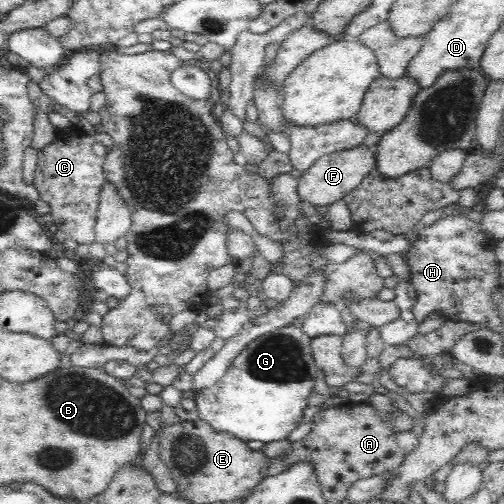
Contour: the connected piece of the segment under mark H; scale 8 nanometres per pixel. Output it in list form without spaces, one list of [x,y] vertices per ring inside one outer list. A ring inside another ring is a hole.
[[[448,216],[444,219],[436,220],[431,226],[426,226],[419,230],[417,240],[410,245],[408,250],[402,250],[400,256],[410,266],[410,283],[418,293],[418,302],[414,305],[413,314],[418,324],[433,311],[439,311],[445,315],[446,319],[464,320],[466,322],[479,322],[497,333],[502,330],[502,321],[494,313],[494,307],[490,303],[492,294],[500,288],[497,281],[499,273],[497,271],[497,260],[494,255],[494,242],[485,233],[481,224],[476,224],[474,220],[467,216]]]

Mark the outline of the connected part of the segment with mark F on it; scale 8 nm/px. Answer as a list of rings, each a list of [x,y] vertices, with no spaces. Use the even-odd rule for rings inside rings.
[[[361,145],[351,150],[322,156],[298,178],[295,187],[296,196],[298,196],[300,202],[309,202],[317,209],[328,208],[334,202],[345,199],[348,193],[352,193],[354,188],[363,182],[364,176],[374,170],[374,154],[375,147],[367,149]]]

